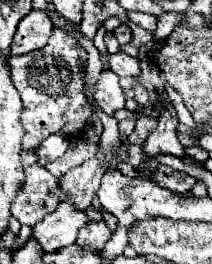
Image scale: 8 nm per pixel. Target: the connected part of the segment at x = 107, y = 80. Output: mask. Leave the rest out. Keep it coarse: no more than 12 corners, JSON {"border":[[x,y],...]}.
{"border":[[111,69],[93,97],[107,115],[125,107],[125,89]]}

